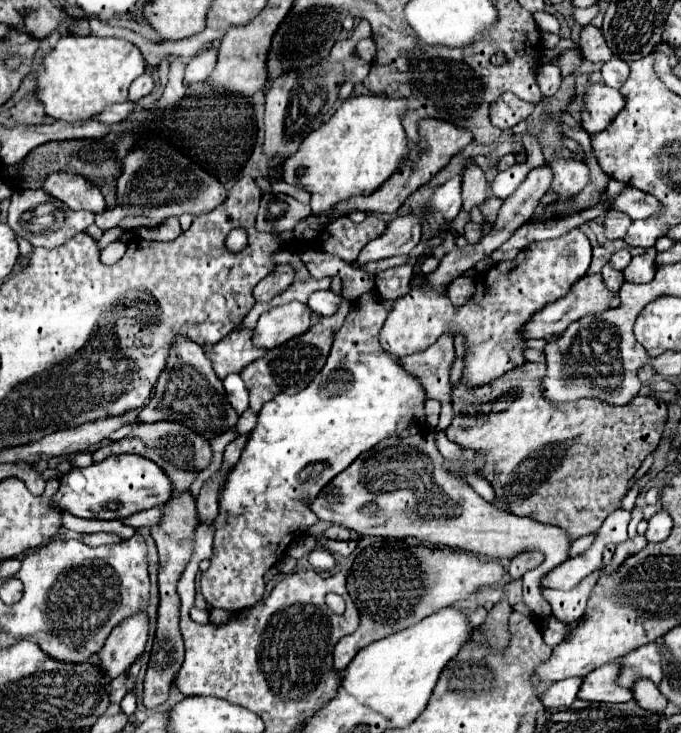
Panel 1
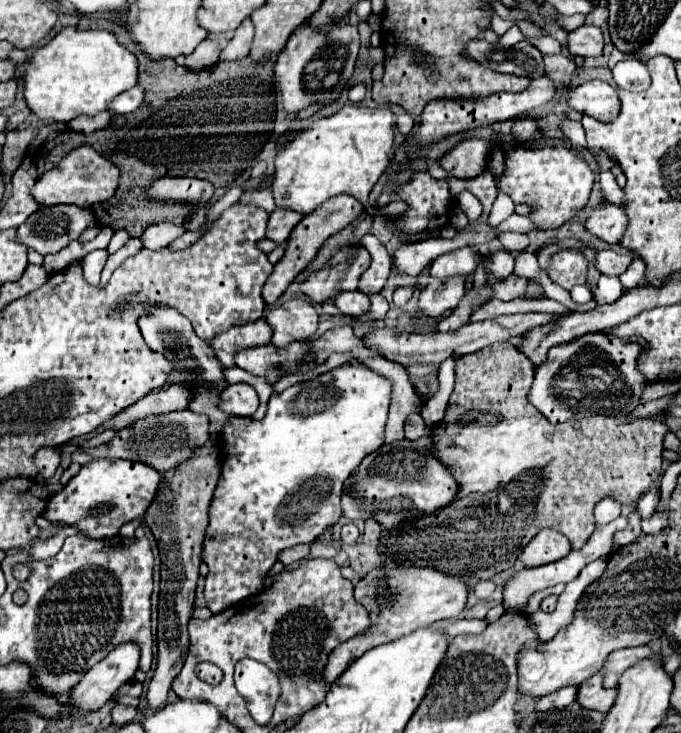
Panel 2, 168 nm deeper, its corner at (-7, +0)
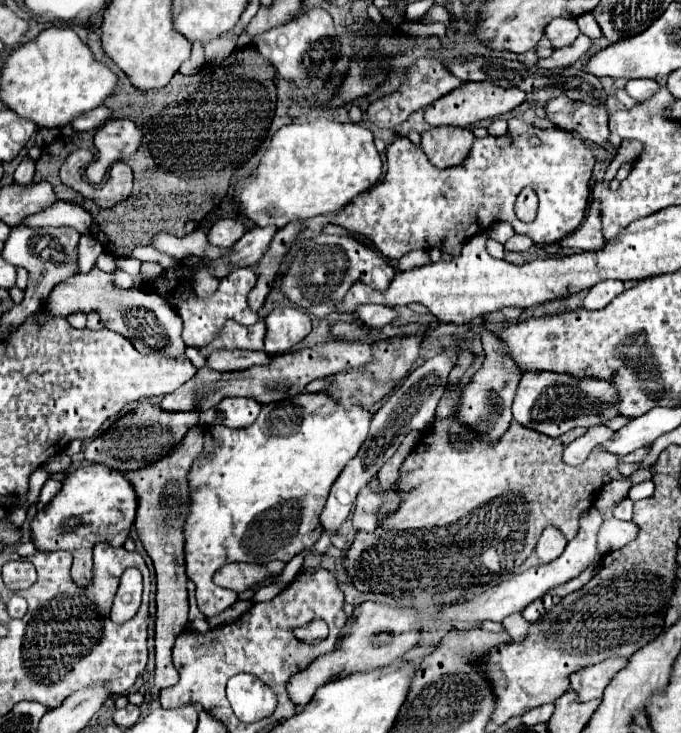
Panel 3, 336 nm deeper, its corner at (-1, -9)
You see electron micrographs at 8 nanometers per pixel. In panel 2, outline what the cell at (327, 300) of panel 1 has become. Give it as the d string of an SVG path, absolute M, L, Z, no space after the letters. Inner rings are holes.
M354 290L354 292L340 292L334 296L334 306L344 314L344 316L352 316L358 318L362 314L368 312L370 308L370 300L366 294Z

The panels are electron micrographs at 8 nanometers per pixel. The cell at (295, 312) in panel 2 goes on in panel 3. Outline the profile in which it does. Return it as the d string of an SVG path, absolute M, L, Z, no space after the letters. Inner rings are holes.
M276 307L266 321L266 353L278 355L298 345L312 329L310 315L294 307Z

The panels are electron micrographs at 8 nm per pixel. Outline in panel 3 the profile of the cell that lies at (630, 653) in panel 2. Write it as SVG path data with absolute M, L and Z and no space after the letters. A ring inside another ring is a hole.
M612 657L598 665L574 671L570 675L570 689L578 695L578 701L590 701L590 699L602 699L602 693L610 679L626 667L628 659L624 657Z

